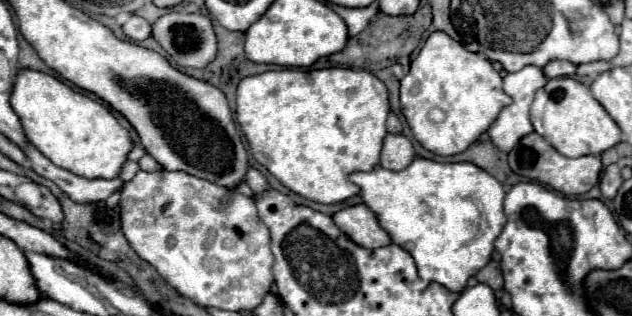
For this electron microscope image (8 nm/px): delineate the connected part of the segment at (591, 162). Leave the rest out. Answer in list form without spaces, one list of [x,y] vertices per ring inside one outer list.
[[[533,132],[533,134],[521,138],[521,142],[509,152],[509,166],[515,174],[527,176],[541,184],[547,184],[565,196],[579,196],[579,194],[589,192],[599,182],[603,164],[601,164],[599,156],[579,156],[579,158],[561,156],[549,142],[545,142],[537,132]]]

